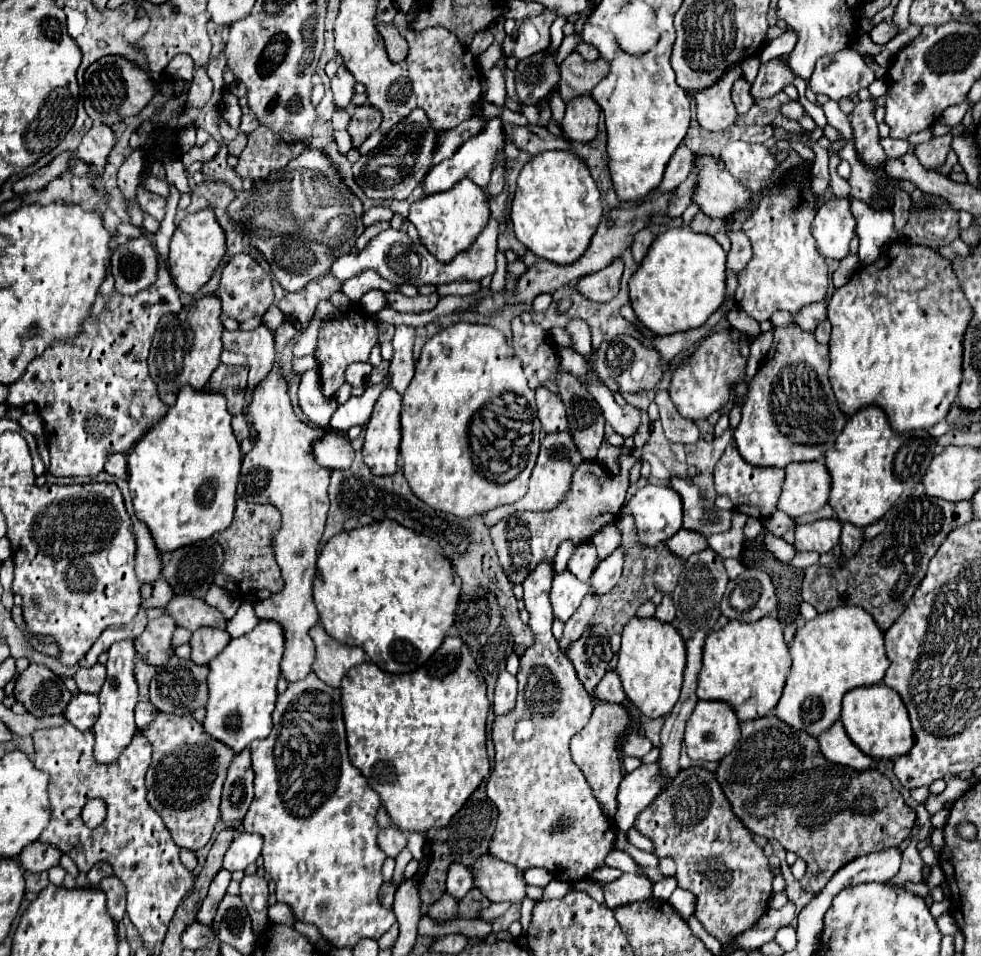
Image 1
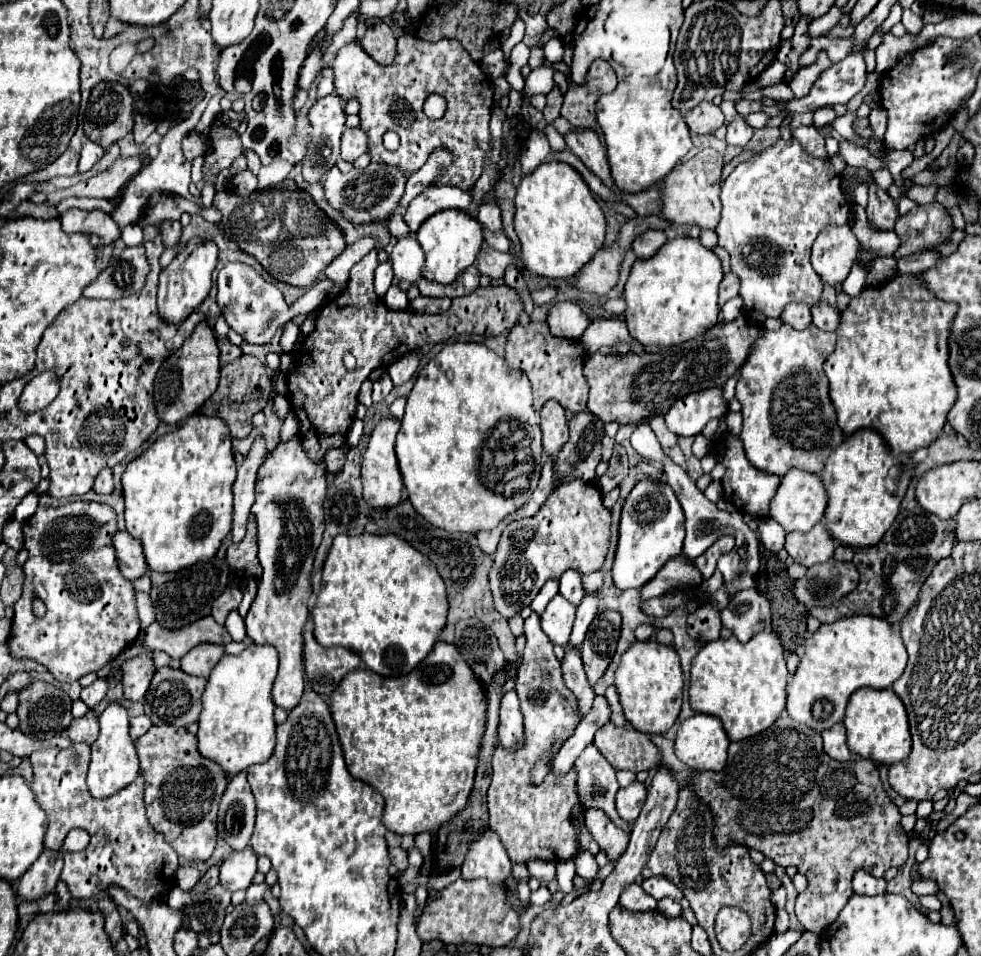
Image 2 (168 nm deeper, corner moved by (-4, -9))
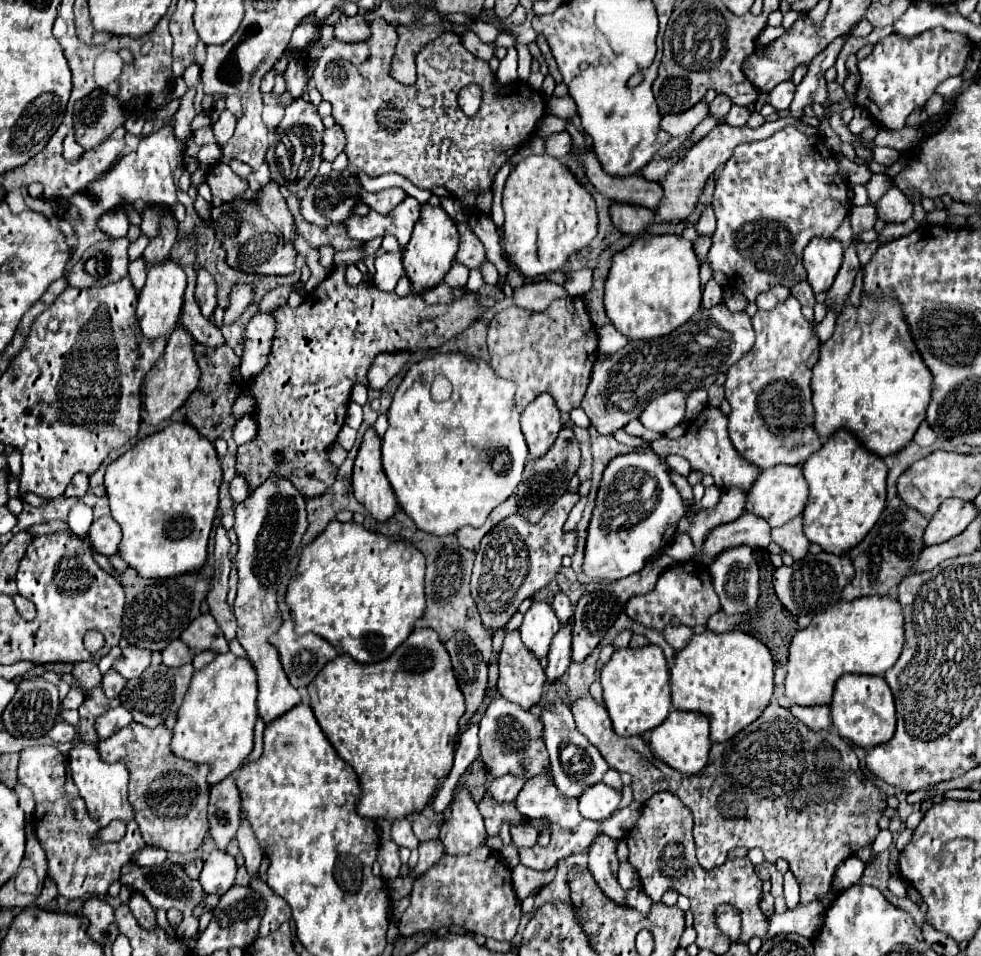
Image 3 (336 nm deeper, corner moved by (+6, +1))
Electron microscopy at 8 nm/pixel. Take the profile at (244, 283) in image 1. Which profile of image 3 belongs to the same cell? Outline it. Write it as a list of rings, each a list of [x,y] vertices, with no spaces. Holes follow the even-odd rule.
[[[234,284],[228,294],[228,308],[224,310],[224,324],[232,326],[234,322],[242,320],[250,304],[254,302],[254,286],[252,284]]]

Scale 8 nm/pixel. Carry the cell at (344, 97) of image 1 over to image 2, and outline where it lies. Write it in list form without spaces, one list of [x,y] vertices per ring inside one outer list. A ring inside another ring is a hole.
[[[330,94],[318,100],[308,112],[308,122],[312,126],[312,132],[310,132],[310,144],[306,146],[306,154],[302,158],[302,176],[308,184],[314,184],[314,182],[322,184],[322,180],[326,178],[326,172],[340,158],[340,136],[344,132],[344,102],[338,100],[336,94]]]

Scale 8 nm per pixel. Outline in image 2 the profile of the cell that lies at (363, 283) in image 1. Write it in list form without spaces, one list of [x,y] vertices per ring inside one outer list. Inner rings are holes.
[[[380,262],[376,272],[374,272],[374,292],[382,298],[386,294],[386,290],[390,288],[394,278],[394,272],[390,268],[390,262]]]

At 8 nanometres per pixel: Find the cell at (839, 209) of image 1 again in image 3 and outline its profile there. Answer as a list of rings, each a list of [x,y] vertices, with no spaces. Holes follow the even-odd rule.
[[[816,236],[804,248],[804,268],[808,272],[808,282],[814,292],[828,290],[840,270],[842,262],[842,242],[836,238]]]

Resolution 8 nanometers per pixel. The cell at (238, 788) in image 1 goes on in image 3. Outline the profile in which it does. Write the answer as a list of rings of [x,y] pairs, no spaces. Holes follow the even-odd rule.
[[[232,776],[210,788],[210,836],[220,850],[226,850],[240,826],[240,792]]]

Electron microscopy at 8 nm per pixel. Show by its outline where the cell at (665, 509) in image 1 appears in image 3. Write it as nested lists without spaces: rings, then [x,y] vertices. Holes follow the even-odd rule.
[[[630,452],[614,458],[604,470],[590,520],[584,574],[594,580],[620,580],[640,572],[672,540],[682,516],[684,506],[680,494],[668,478],[668,466],[660,458],[652,452]],[[628,488],[638,492],[638,498],[630,504]]]

